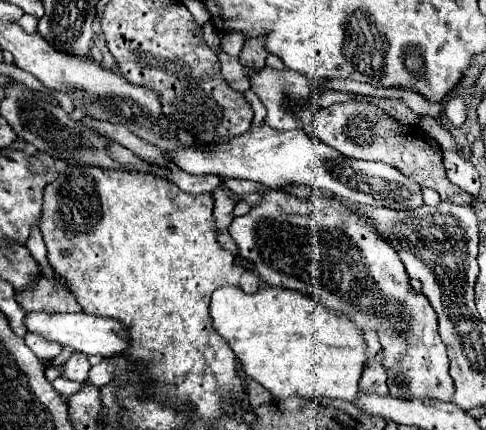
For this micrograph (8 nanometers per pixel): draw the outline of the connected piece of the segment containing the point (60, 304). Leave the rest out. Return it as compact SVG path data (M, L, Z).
M41 276L39 282L33 284L33 288L29 288L21 296L17 296L17 300L19 300L19 304L21 304L21 308L25 312L31 312L31 310L43 310L43 312L77 312L79 310L79 304L67 292L67 288L65 286L57 288L45 276Z

